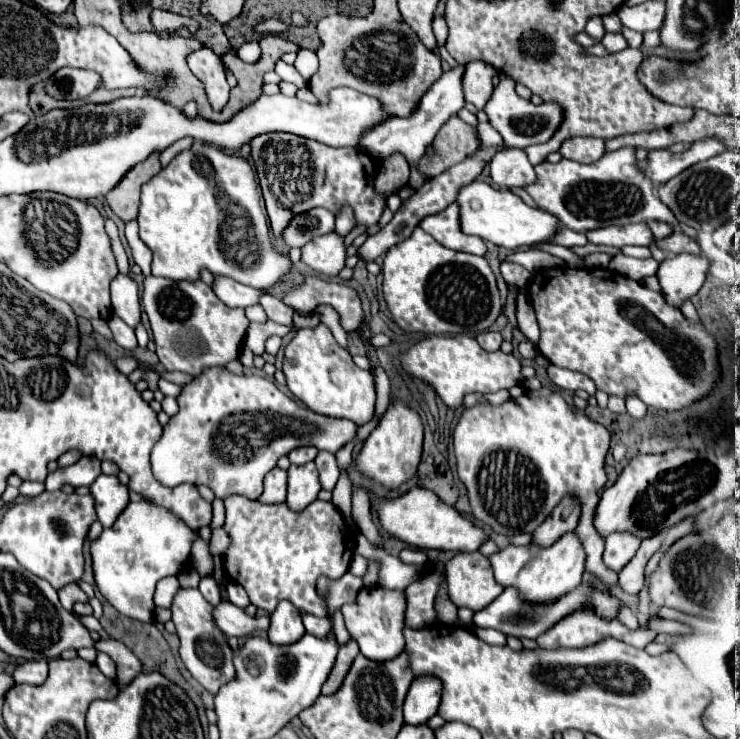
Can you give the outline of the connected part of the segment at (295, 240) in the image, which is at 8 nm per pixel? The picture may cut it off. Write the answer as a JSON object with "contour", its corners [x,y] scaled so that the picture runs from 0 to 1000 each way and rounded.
{"contour":[[[426,280],[426,283],[418,283],[418,288],[399,291],[391,299],[382,315],[382,326],[388,334],[409,334],[420,323],[447,315],[450,307],[453,307],[450,288],[442,283]]]}

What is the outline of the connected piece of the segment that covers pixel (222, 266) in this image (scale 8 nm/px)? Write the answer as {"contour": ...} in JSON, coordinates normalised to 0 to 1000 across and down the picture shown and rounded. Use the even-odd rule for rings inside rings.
{"contour":[[[264,191],[255,204],[234,212],[209,242],[201,242],[201,248],[191,253],[185,302],[191,326],[207,340],[204,364],[209,375],[261,383],[269,380],[272,367],[280,364],[288,372],[304,372],[323,378],[323,383],[361,391],[393,361],[388,340],[377,334],[364,315],[366,307],[353,280],[353,261],[339,221],[326,212],[309,212],[269,191]],[[277,218],[282,226],[274,226]],[[299,272],[315,272],[304,277],[304,291]],[[318,275],[326,275],[326,280]]]}

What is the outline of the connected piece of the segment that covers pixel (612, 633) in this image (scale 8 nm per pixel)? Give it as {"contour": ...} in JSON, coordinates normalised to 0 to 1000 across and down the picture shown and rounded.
{"contour":[[[785,821],[785,827],[774,827],[769,832],[764,832],[764,838],[758,838],[755,843],[750,843],[747,848],[742,848],[742,854],[736,854],[736,859],[726,862],[726,873],[728,876],[793,876],[799,870],[807,870],[815,862],[831,862],[839,865],[850,873],[858,876],[872,876],[877,867],[885,865],[885,857],[877,854],[866,854],[866,851],[847,851],[836,838],[812,838],[801,821]]]}

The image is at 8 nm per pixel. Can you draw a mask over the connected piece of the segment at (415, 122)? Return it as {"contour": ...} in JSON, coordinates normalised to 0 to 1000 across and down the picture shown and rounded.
{"contour":[[[626,88],[618,93],[609,93],[604,99],[599,99],[585,115],[582,120],[572,129],[566,145],[561,156],[555,158],[528,158],[523,164],[518,164],[512,172],[499,175],[491,185],[488,185],[488,202],[496,204],[501,212],[504,207],[515,215],[520,215],[523,210],[532,206],[541,206],[547,210],[554,223],[553,249],[559,256],[566,256],[574,246],[568,233],[564,230],[564,219],[574,207],[574,199],[588,188],[596,169],[612,158],[623,145],[626,145],[626,123],[623,123],[623,104],[626,104]]]}

